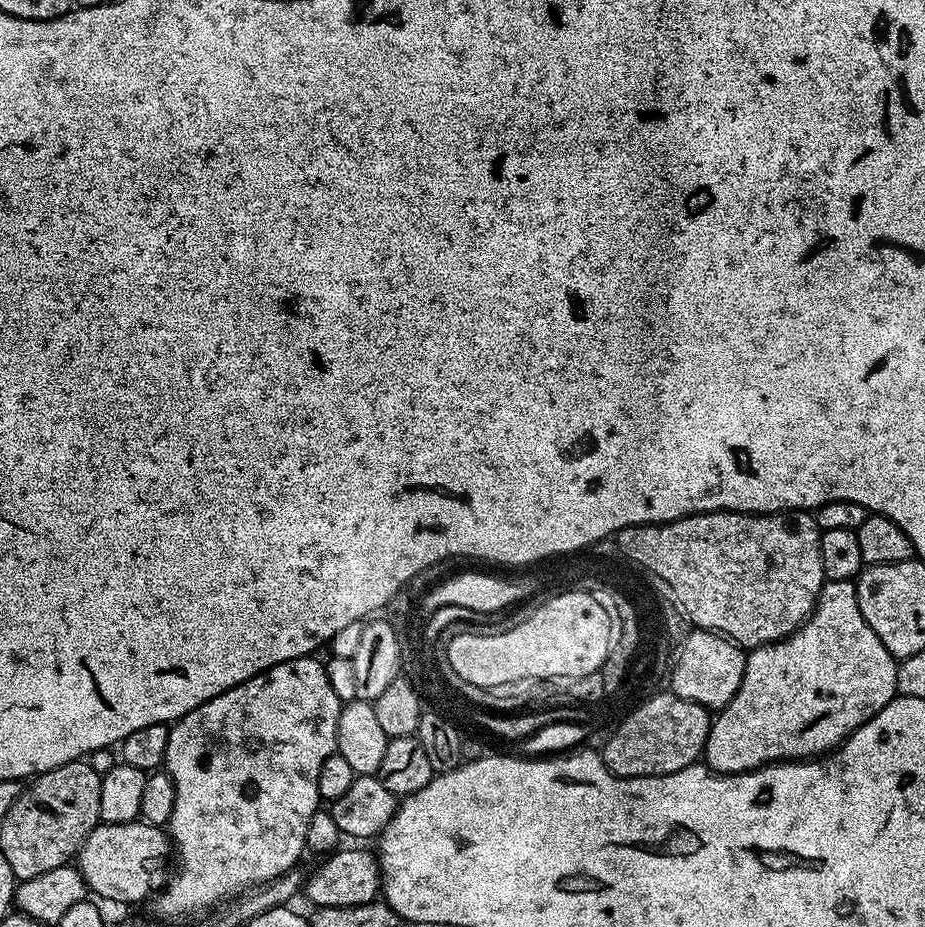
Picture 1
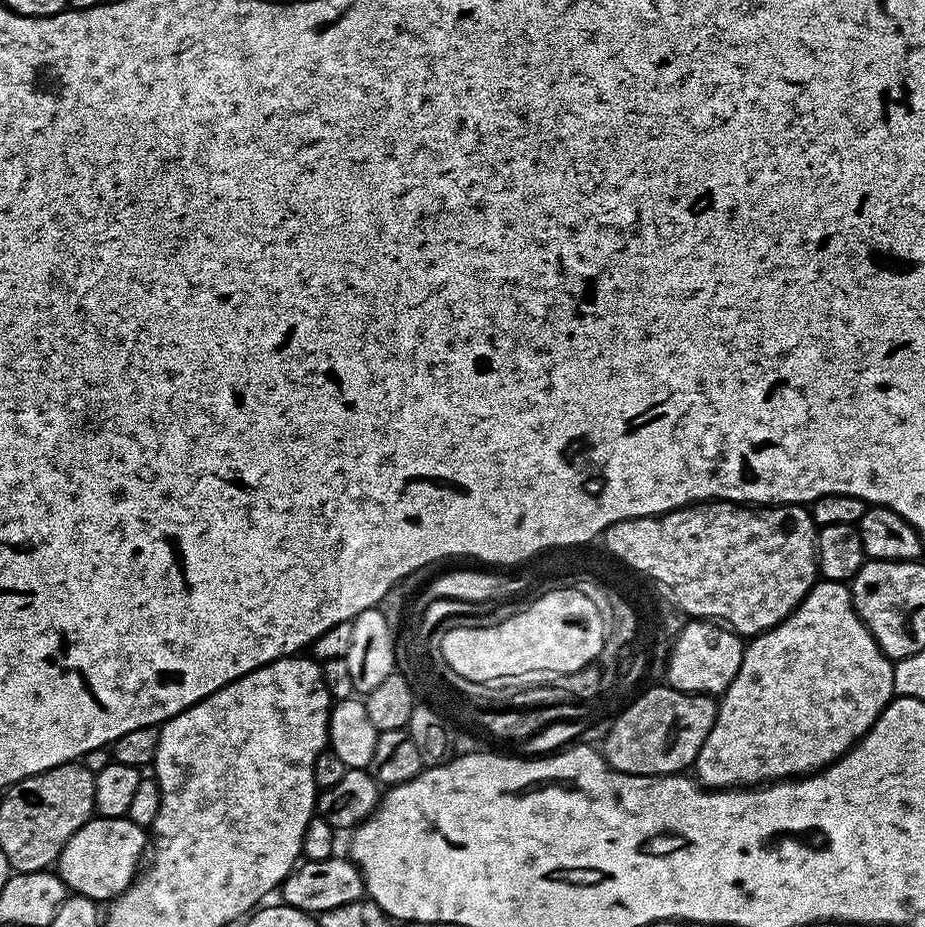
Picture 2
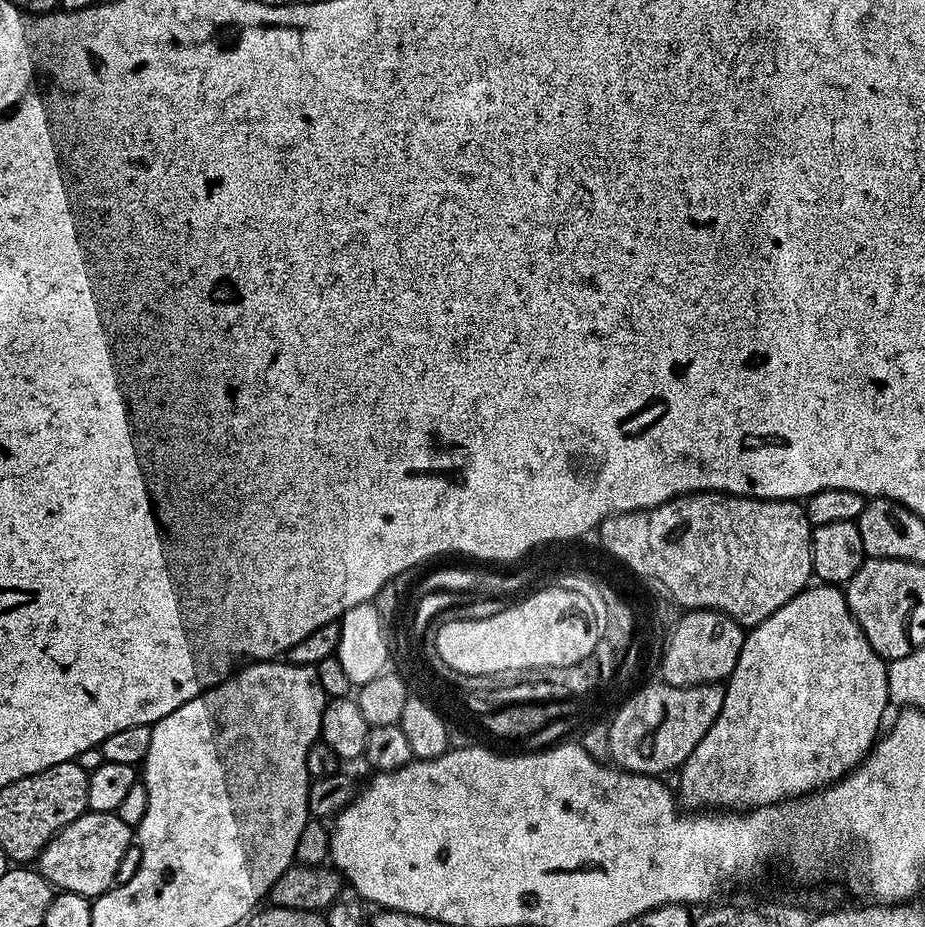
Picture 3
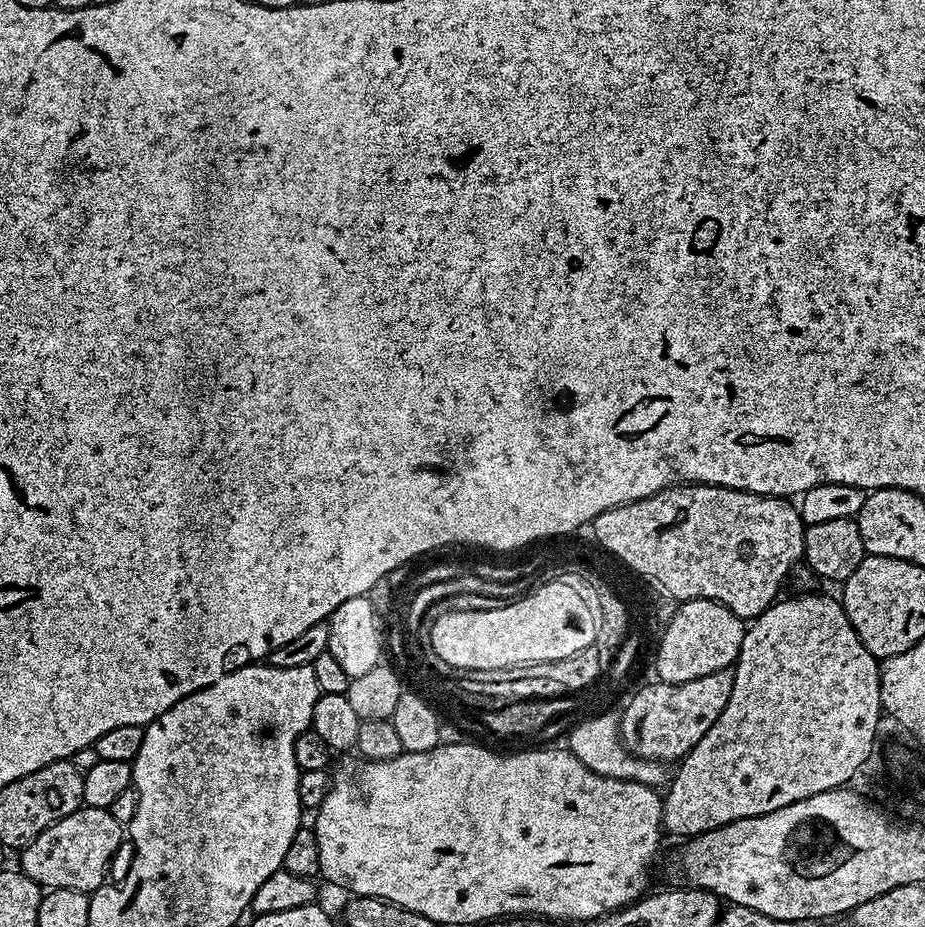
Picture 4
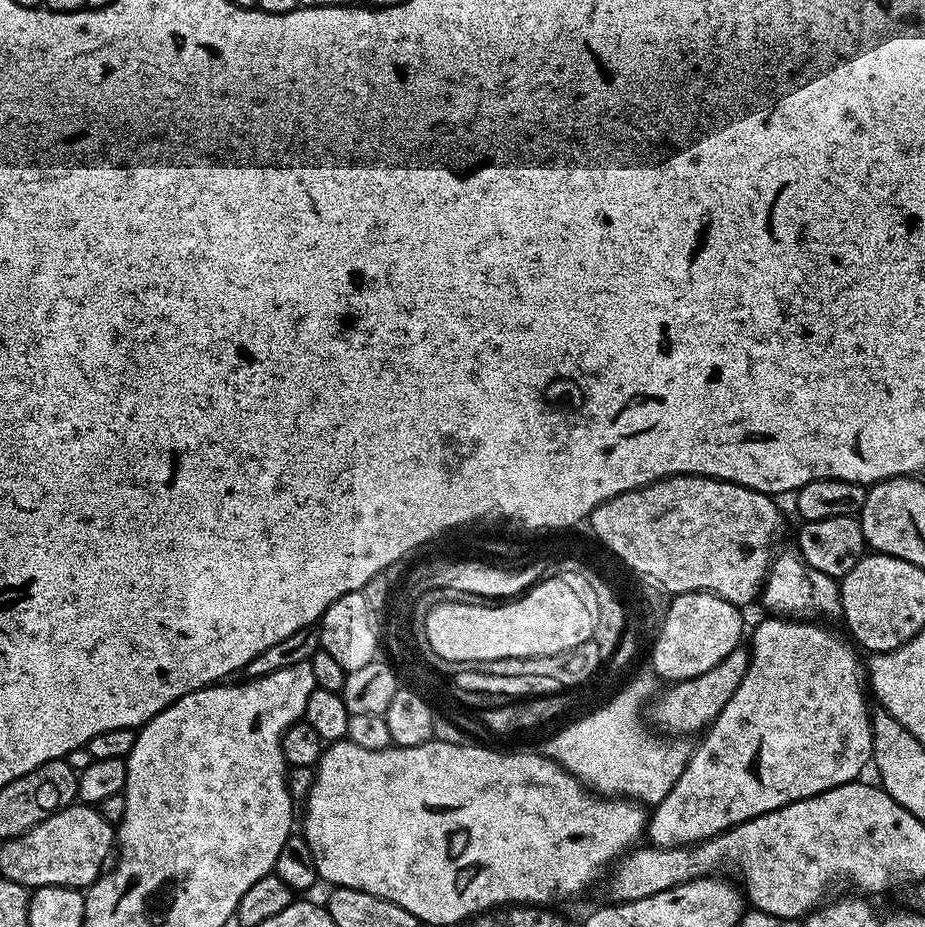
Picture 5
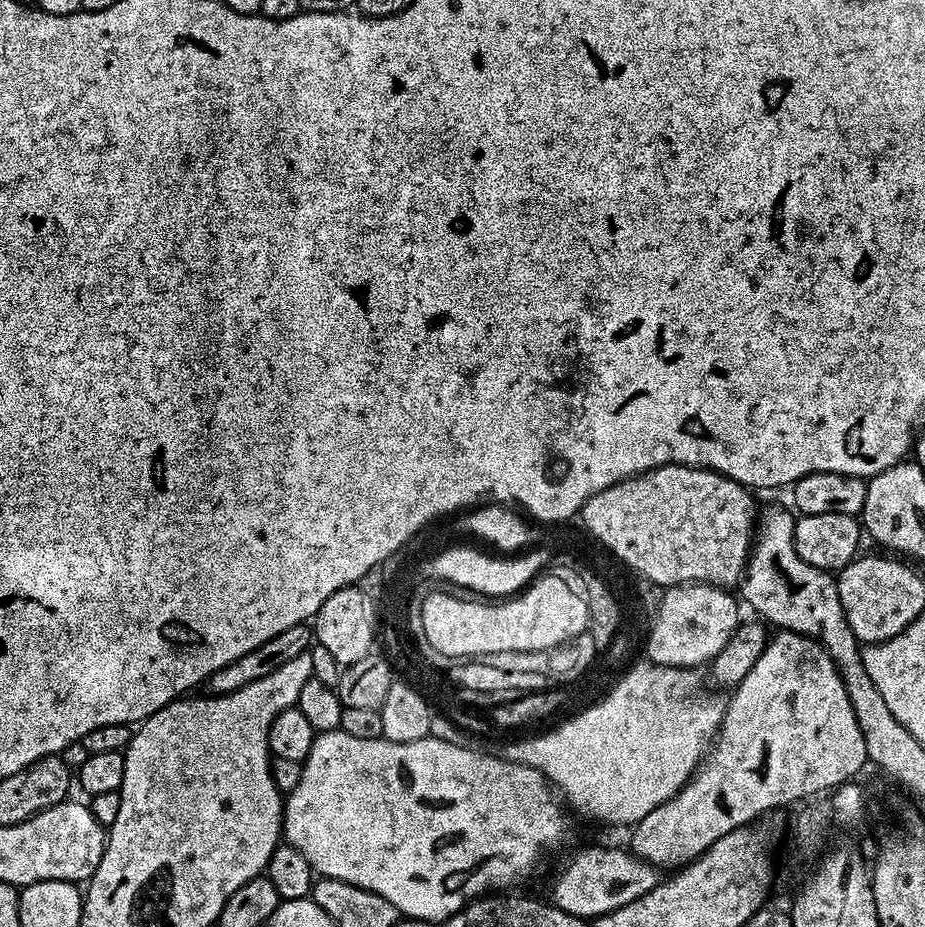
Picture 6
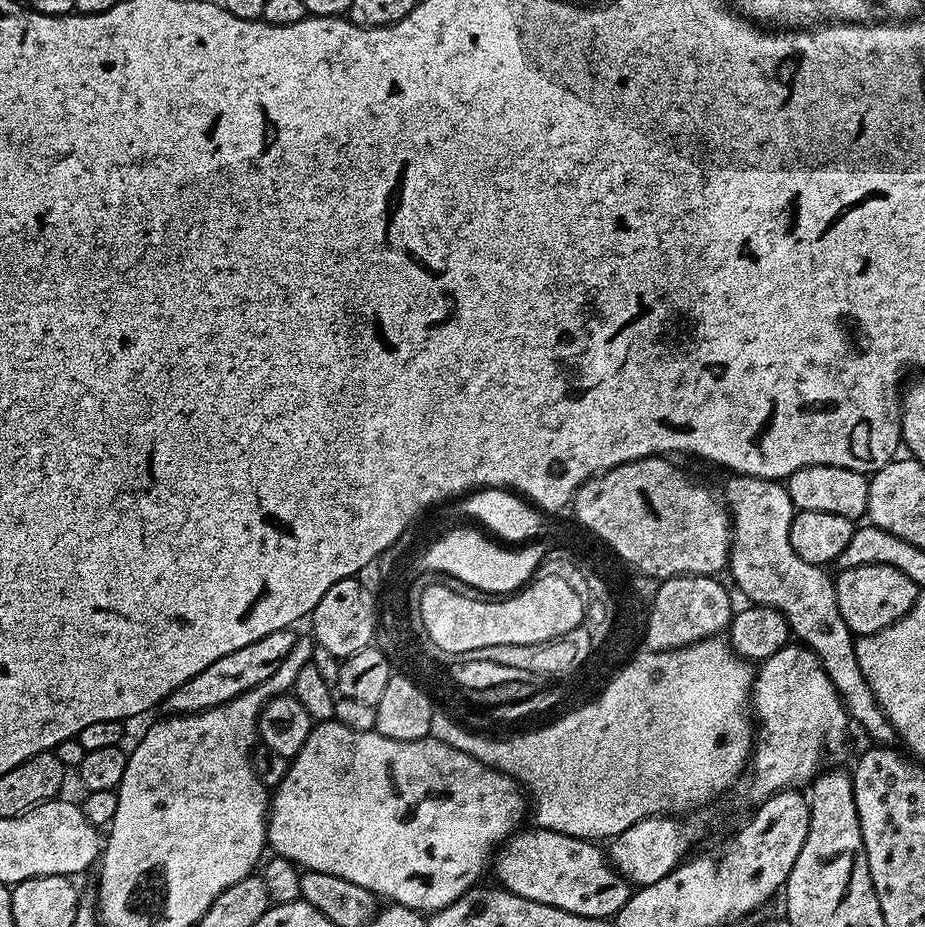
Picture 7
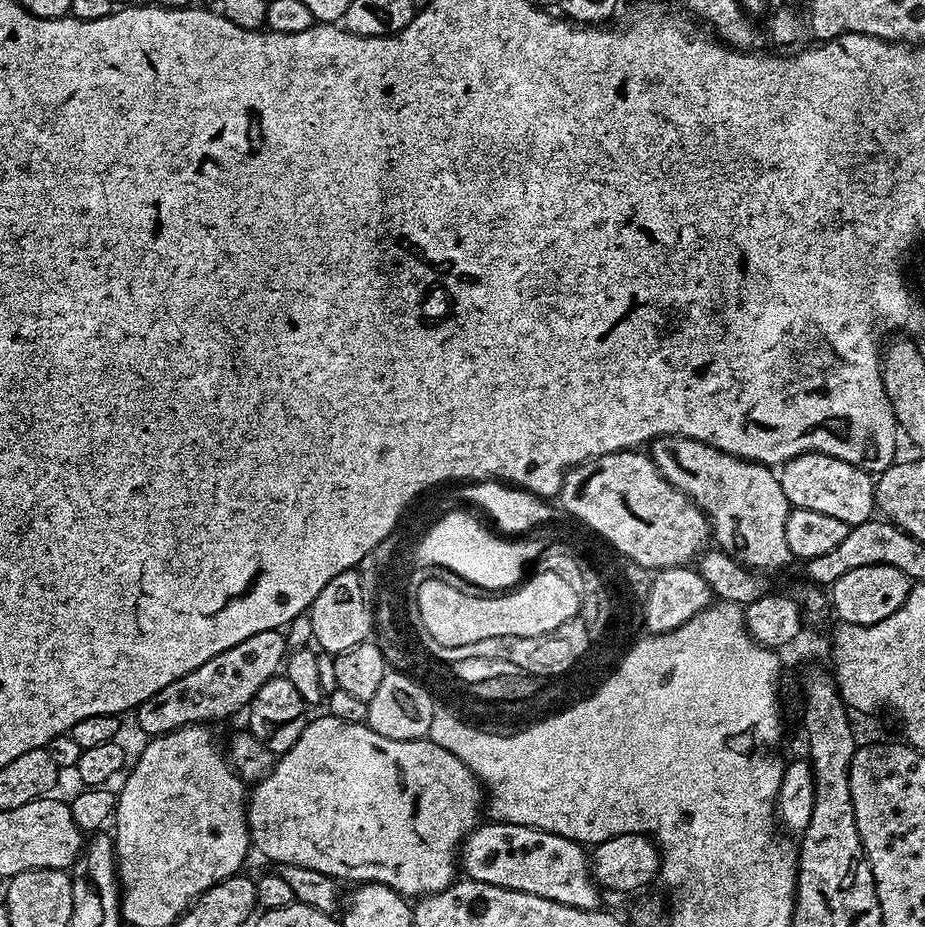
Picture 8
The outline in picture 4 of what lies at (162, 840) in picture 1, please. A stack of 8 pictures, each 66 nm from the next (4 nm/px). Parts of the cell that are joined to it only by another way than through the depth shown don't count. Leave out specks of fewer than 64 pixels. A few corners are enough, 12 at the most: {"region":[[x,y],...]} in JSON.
{"region":[[82,806],[19,849],[41,889],[91,894],[125,829]]}

